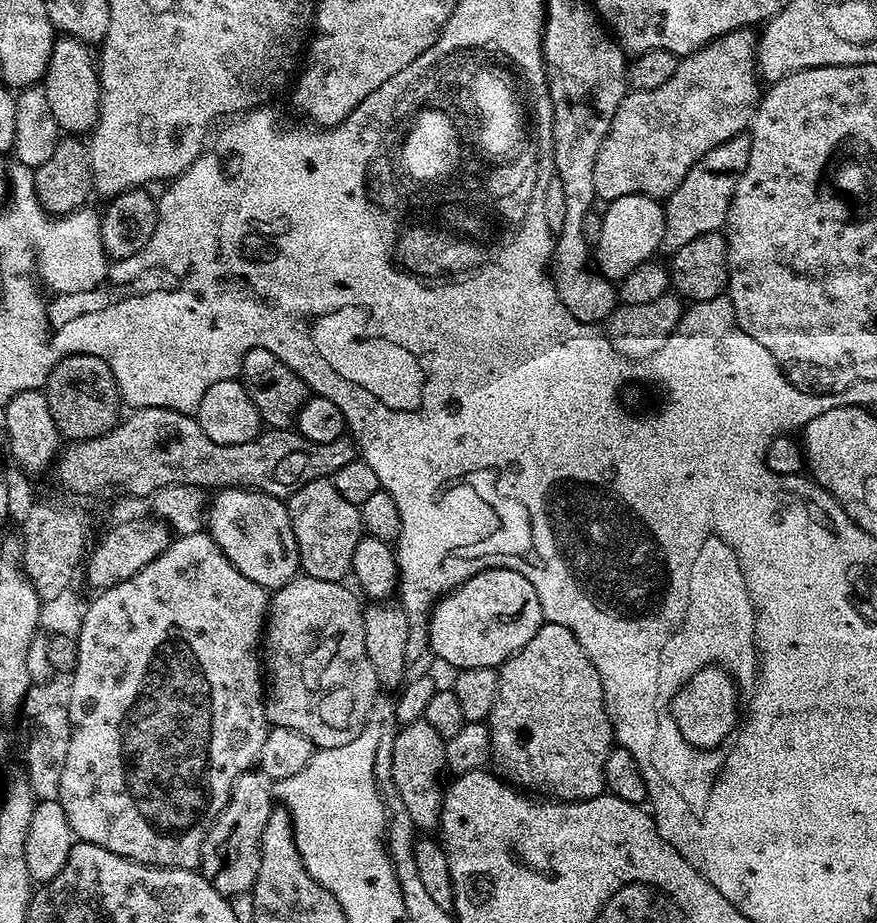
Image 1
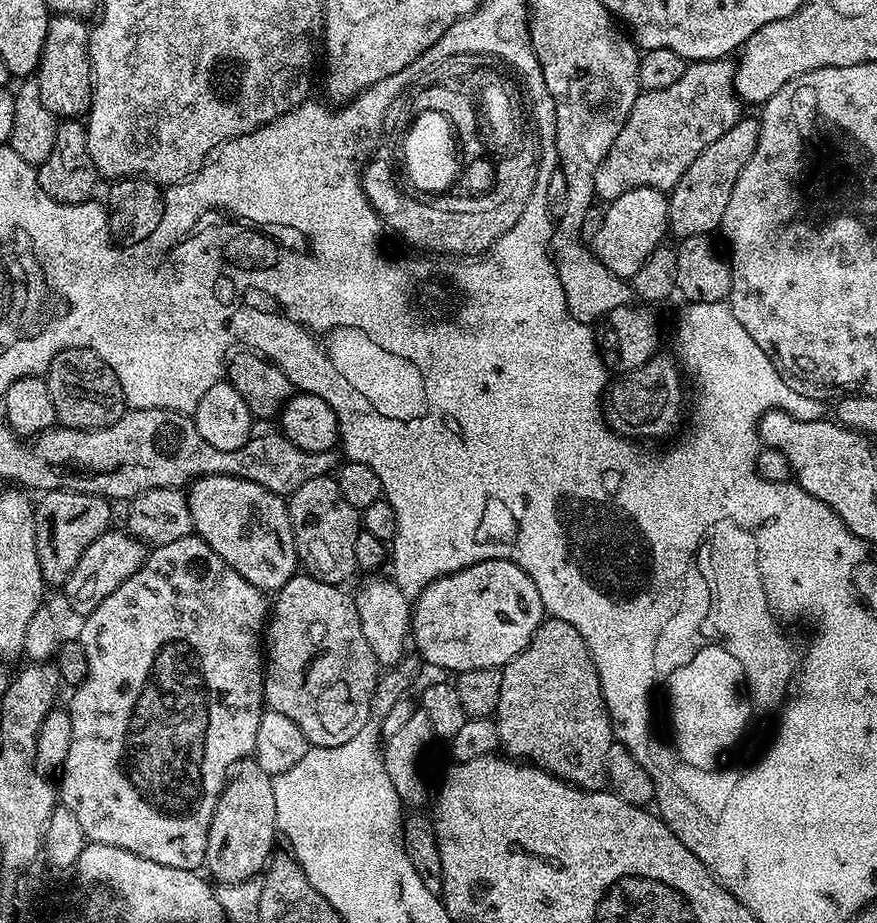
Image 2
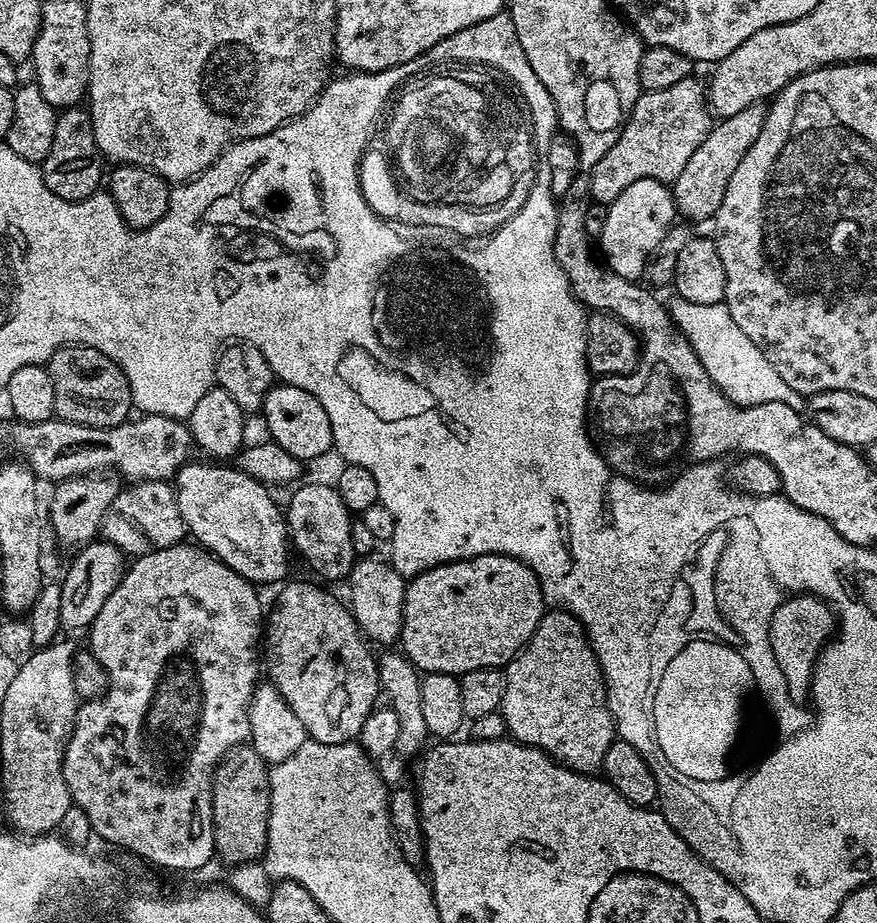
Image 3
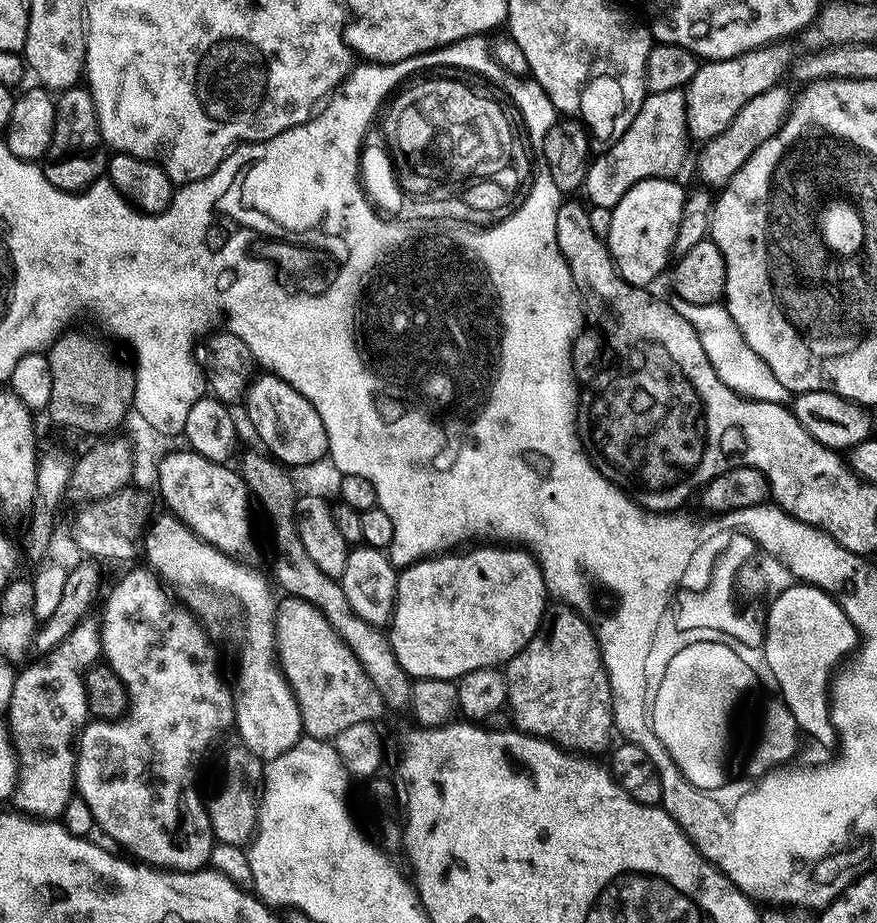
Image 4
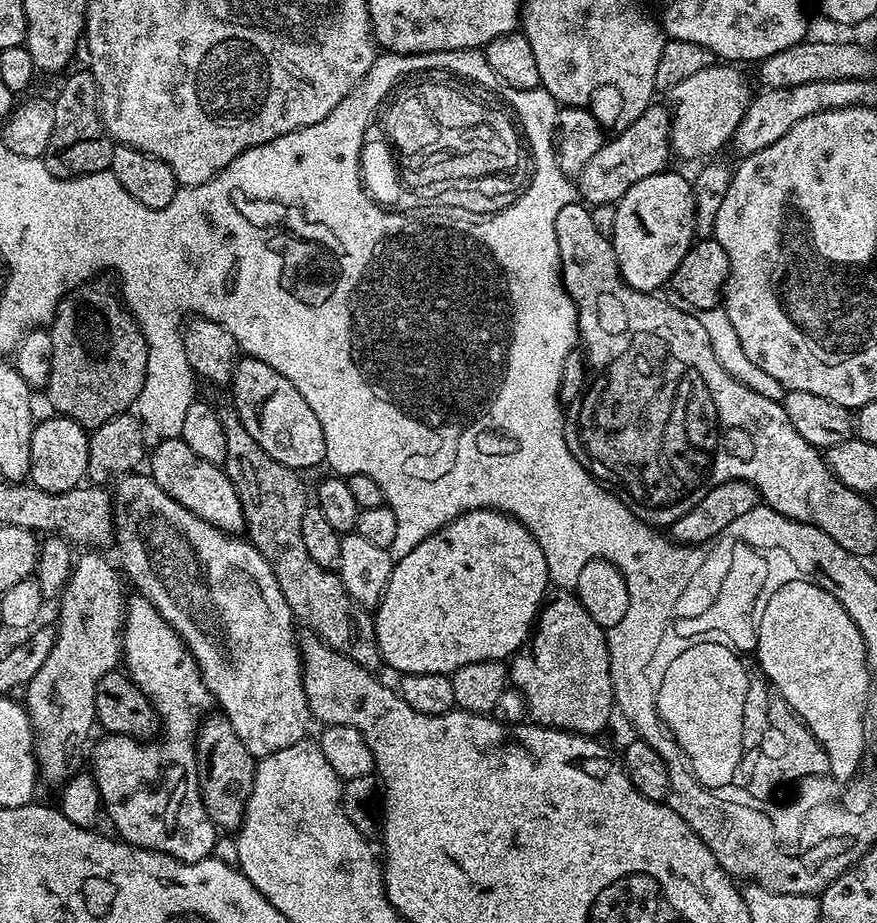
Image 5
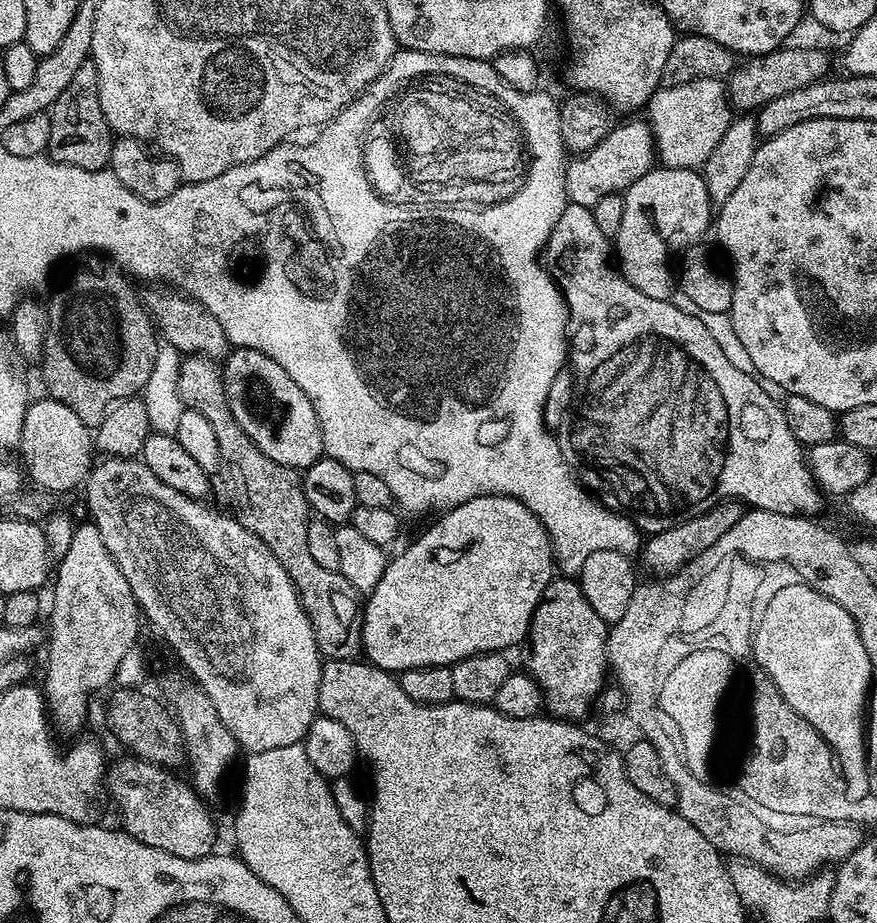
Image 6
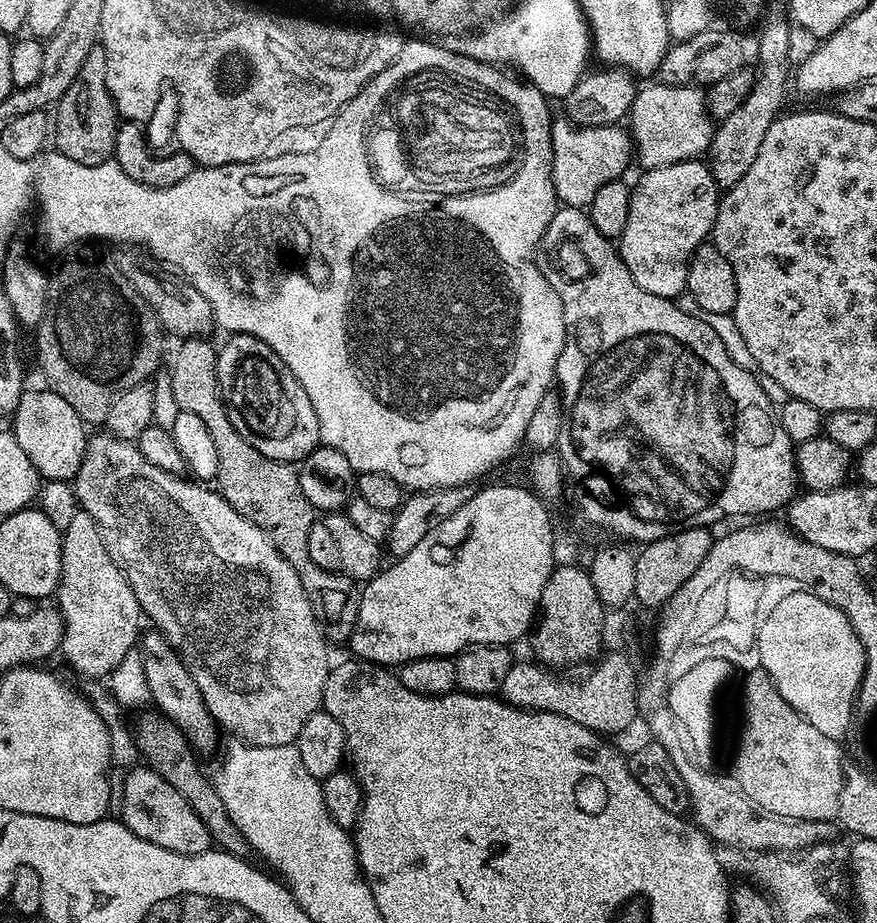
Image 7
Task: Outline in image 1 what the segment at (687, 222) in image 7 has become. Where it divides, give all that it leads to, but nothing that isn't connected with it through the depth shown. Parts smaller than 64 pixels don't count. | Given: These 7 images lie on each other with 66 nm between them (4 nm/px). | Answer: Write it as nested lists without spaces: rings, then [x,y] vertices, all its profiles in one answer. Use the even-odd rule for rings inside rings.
[[[623,196],[611,201],[603,209],[603,213],[602,234],[594,246],[594,264],[600,275],[608,277],[613,282],[618,282],[623,276],[630,274],[630,270],[653,259],[657,255],[656,251],[661,251],[664,242],[664,205],[659,199],[651,196]]]

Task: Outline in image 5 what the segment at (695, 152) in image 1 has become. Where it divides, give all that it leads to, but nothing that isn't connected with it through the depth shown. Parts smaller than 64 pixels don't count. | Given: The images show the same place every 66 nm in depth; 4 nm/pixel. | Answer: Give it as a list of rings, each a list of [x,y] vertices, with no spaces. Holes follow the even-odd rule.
[[[649,106],[626,130],[615,133],[611,138],[605,139],[603,146],[586,162],[586,170],[578,178],[578,196],[585,205],[615,204],[634,186],[634,182],[642,182],[642,178],[650,178],[654,174],[665,171],[669,167],[670,157],[670,112],[667,107],[656,108]]]

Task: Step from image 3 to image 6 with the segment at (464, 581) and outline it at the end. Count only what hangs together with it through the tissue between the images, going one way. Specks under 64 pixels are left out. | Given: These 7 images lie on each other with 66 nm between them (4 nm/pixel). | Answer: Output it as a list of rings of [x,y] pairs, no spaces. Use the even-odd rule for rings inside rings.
[[[479,496],[470,498],[470,502],[462,502],[456,508],[449,508],[443,513],[409,548],[404,548],[395,557],[389,559],[386,570],[374,586],[374,590],[367,593],[362,604],[362,652],[367,663],[375,668],[381,668],[384,672],[399,674],[411,668],[422,666],[442,666],[447,668],[458,663],[462,658],[470,658],[479,652],[504,652],[515,644],[525,643],[528,627],[532,621],[534,610],[540,604],[542,594],[548,583],[554,579],[554,557],[552,555],[552,543],[548,540],[548,532],[542,526],[539,518],[531,512],[521,500],[515,500],[512,496]]]

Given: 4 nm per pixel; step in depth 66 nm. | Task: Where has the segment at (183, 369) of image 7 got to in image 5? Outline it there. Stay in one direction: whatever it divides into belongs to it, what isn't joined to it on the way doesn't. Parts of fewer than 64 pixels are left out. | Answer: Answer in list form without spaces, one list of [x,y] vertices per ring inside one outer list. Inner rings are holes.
[[[227,407],[219,409],[222,430],[226,430],[226,458],[222,467],[230,482],[234,482],[236,493],[242,502],[247,539],[260,551],[262,558],[270,562],[270,570],[274,570],[274,578],[278,578],[278,586],[282,586],[282,598],[286,598],[293,617],[301,621],[304,619],[312,627],[309,629],[338,654],[350,658],[358,666],[376,670],[376,667],[381,667],[382,661],[376,645],[375,619],[358,602],[354,602],[339,575],[331,568],[318,566],[318,562],[314,562],[314,558],[310,558],[306,550],[306,542],[302,538],[302,514],[310,507],[310,496],[308,500],[304,493],[304,484],[300,481],[301,473],[270,458],[270,454],[266,454],[266,450],[262,450],[262,446],[258,446],[258,442],[250,438],[246,426],[242,426],[239,416],[236,415],[235,407]]]

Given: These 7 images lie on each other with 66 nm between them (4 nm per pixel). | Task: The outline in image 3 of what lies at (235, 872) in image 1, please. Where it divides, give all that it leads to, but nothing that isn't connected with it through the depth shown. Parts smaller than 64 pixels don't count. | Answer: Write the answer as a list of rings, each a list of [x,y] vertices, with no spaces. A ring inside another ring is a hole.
[[[251,746],[233,748],[225,754],[216,766],[212,777],[212,833],[216,843],[215,855],[225,865],[250,863],[259,861],[268,845],[268,815],[270,814],[270,778],[269,765]]]

